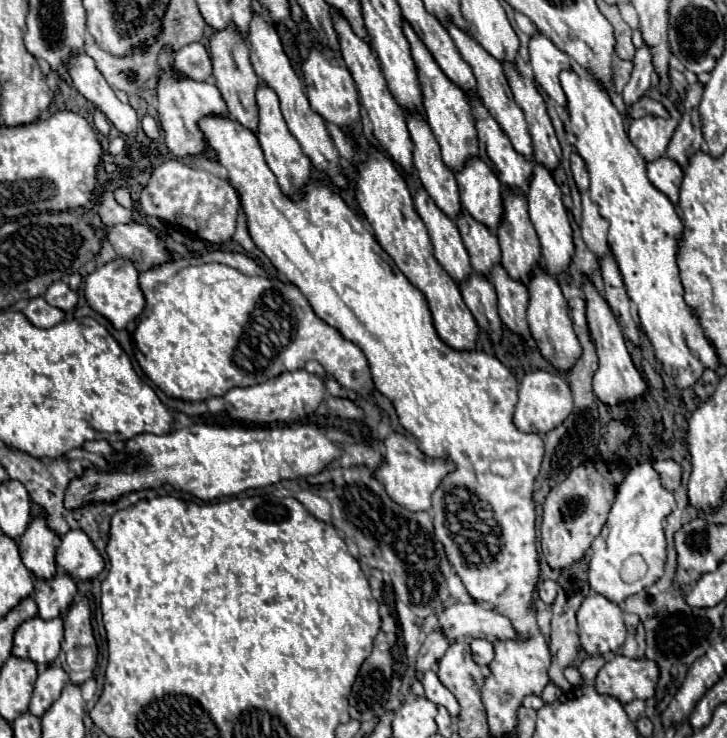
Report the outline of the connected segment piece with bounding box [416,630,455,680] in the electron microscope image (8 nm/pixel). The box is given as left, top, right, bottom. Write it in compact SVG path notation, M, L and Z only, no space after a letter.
M433 630L431 634L427 634L419 654L416 658L416 676L422 680L425 670L434 669L437 662L441 659L441 656L447 652L447 648L453 644L455 640L449 640L443 630Z

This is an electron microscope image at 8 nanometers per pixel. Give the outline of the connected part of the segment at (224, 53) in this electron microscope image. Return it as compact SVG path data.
M231 22L227 28L223 30L211 30L211 38L209 38L209 54L213 60L213 76L215 76L215 84L229 108L229 114L241 122L243 126L247 126L249 130L255 130L255 122L257 122L257 104L255 104L255 88L259 84L259 78L251 66L249 60L249 48L245 42L245 36L237 30L237 26Z

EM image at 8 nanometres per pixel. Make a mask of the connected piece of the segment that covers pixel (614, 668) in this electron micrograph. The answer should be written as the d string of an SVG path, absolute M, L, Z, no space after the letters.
M617 654L599 670L595 688L599 690L599 694L615 696L621 704L627 704L633 700L653 698L657 680L659 680L657 662Z

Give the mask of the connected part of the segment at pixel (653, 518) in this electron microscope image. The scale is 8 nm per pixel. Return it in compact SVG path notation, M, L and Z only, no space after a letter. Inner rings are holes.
M639 458L627 472L623 484L617 488L615 502L609 510L607 522L601 534L591 544L589 560L589 584L595 592L619 604L627 596L641 592L643 588L657 582L663 574L667 556L667 544L663 534L663 520L675 510L673 492L661 482L659 472L653 468L653 460ZM635 558L643 560L643 568L635 570L631 564Z

